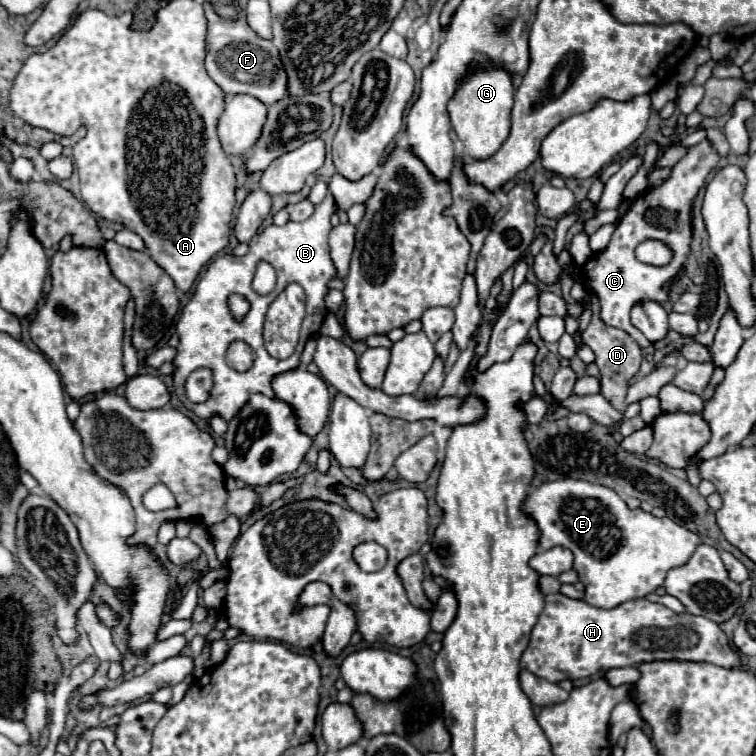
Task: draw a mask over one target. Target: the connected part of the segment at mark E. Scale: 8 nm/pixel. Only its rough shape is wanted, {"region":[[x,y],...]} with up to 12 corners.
{"region":[[547,481],[523,513],[561,545],[585,601],[655,591],[701,543],[613,489]]}

